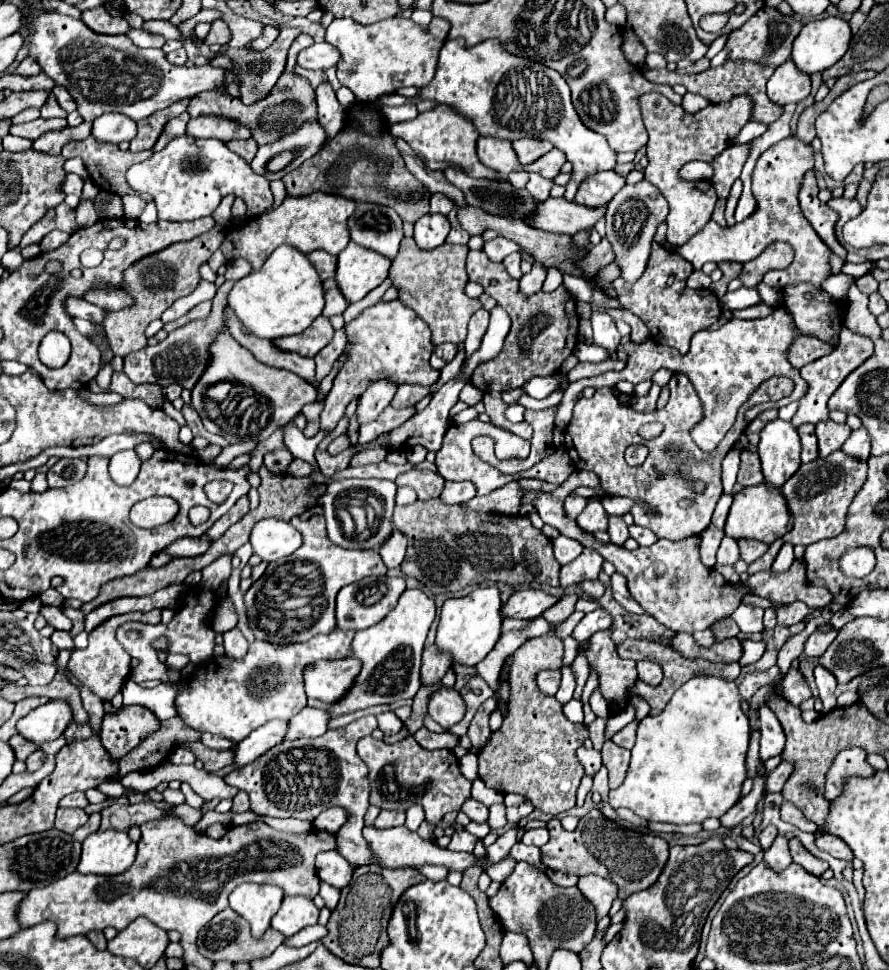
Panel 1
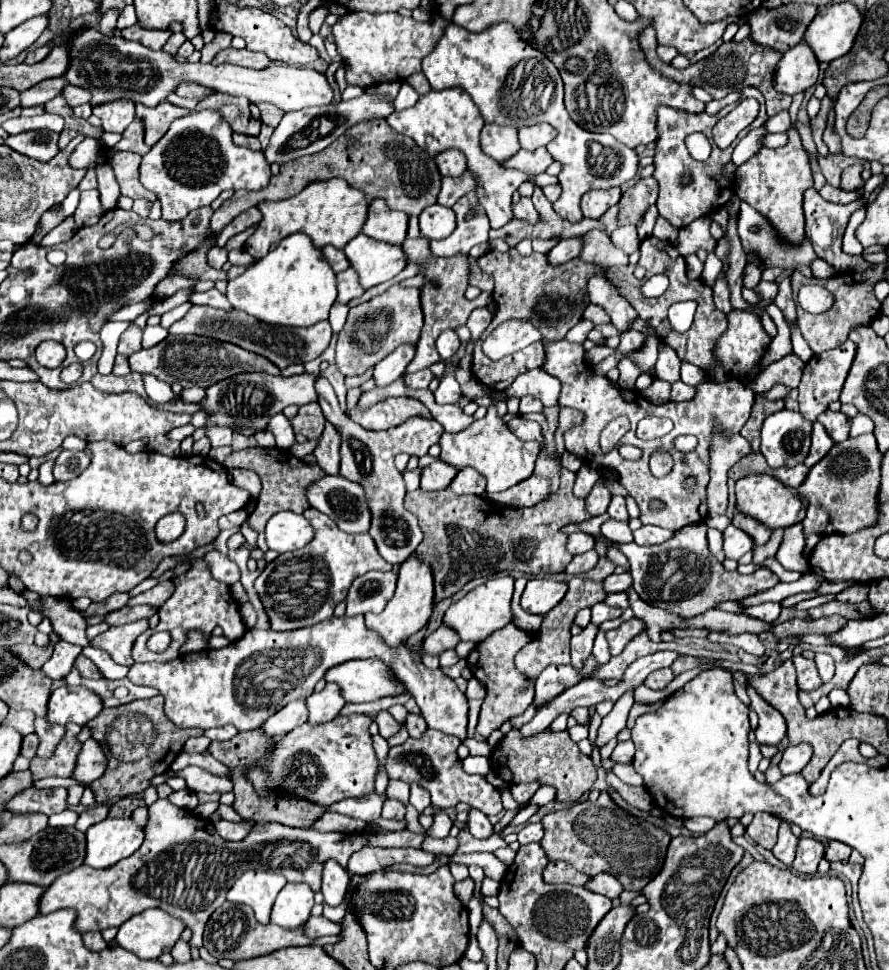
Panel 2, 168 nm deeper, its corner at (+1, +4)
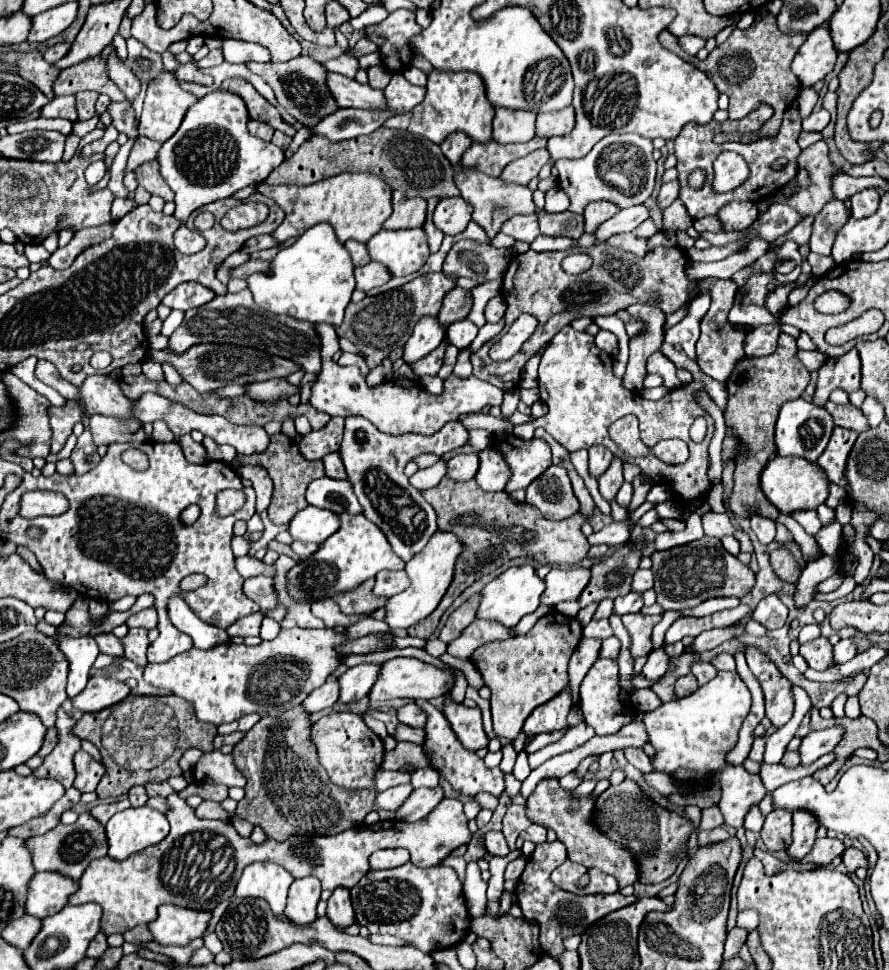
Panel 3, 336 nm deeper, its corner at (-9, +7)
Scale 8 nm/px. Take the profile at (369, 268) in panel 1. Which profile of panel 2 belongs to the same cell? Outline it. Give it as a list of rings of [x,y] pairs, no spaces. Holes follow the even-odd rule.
[[[358,234],[344,246],[352,268],[360,276],[362,288],[372,288],[394,278],[408,264],[400,244],[378,242],[366,234]]]

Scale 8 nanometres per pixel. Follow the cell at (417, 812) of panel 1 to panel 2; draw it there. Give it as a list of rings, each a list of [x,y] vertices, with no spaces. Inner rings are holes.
[[[412,784],[412,786],[410,786],[410,804],[412,804],[418,812],[422,812],[426,806],[430,806],[430,794],[428,794],[422,786]]]

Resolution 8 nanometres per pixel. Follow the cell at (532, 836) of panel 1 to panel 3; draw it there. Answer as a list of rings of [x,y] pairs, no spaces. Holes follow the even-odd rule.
[[[530,825],[524,835],[532,843],[544,843],[546,841],[546,829],[542,825]]]

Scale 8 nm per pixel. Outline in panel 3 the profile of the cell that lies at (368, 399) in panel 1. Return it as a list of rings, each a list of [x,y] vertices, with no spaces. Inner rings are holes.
[[[436,317],[420,319],[418,325],[414,327],[410,341],[404,345],[404,353],[402,353],[404,363],[414,363],[420,357],[426,357],[442,343],[444,337],[446,337],[446,331],[438,325]]]

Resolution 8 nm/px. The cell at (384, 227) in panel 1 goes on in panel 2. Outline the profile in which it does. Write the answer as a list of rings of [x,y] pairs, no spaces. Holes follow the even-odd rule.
[[[382,198],[370,202],[368,220],[362,228],[366,236],[388,244],[402,244],[406,238],[406,228],[408,228],[408,216],[404,212],[388,208]]]

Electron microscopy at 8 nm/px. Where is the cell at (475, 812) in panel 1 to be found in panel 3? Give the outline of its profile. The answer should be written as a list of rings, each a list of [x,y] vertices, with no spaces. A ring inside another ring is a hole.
[[[488,831],[486,833],[486,849],[494,855],[508,855],[510,853],[502,831]]]

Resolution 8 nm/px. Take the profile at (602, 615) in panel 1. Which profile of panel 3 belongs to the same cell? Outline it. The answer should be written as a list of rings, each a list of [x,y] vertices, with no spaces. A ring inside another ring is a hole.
[[[630,591],[624,597],[616,597],[614,599],[614,615],[626,615],[626,613],[638,613],[644,607],[642,603],[642,595]]]

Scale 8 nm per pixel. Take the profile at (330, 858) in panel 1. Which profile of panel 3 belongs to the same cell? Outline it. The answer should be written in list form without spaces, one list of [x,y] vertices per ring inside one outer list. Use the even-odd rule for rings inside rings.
[[[334,889],[332,897],[328,899],[328,913],[326,915],[338,927],[348,927],[354,923],[354,909],[352,909],[348,889]]]

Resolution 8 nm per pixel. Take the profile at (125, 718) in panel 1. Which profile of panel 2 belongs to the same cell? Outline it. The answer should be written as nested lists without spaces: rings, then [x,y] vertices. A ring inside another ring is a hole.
[[[86,740],[82,744],[82,752],[78,754],[76,768],[72,772],[72,778],[84,786],[90,786],[94,780],[102,776],[106,770],[106,756],[96,740]]]

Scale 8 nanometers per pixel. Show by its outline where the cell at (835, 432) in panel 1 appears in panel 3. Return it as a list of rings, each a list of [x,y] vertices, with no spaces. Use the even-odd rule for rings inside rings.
[[[826,403],[826,411],[832,415],[834,425],[844,427],[844,429],[852,429],[856,433],[862,433],[868,429],[868,421],[862,415],[862,411],[854,405],[834,405],[834,403]]]

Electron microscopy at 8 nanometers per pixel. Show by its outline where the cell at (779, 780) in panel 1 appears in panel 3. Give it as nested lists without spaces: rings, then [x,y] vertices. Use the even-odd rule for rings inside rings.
[[[830,727],[824,731],[812,731],[802,739],[802,745],[798,749],[802,765],[812,765],[818,761],[822,755],[832,753],[832,749],[838,745],[842,739],[842,729],[840,727]]]

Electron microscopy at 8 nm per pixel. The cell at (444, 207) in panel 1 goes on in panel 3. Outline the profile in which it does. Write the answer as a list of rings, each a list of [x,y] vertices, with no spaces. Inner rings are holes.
[[[534,137],[532,141],[520,145],[498,145],[496,141],[490,141],[486,145],[472,143],[472,147],[462,155],[462,167],[498,177],[510,161],[524,157],[540,147],[546,147],[546,139],[542,137]]]

